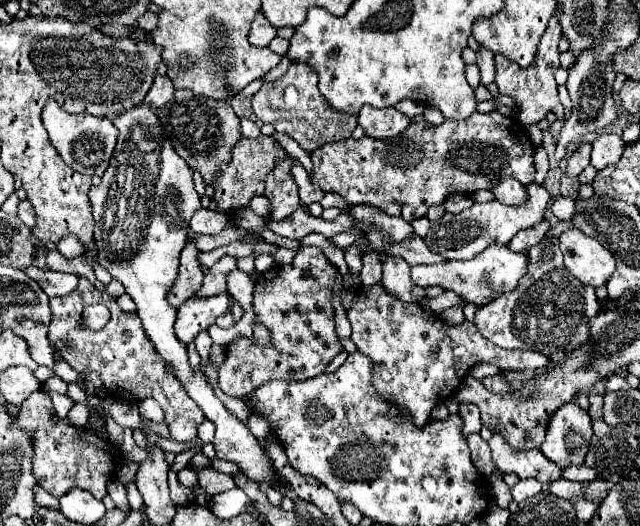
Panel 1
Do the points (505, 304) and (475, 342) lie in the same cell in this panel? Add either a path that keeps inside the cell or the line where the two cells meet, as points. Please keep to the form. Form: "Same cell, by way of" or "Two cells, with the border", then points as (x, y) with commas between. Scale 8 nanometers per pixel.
Two cells, with the border (474, 322), (477, 330), (487, 340), (493, 342), (493, 344), (511, 350), (521, 349), (542, 352), (549, 357), (550, 361)

